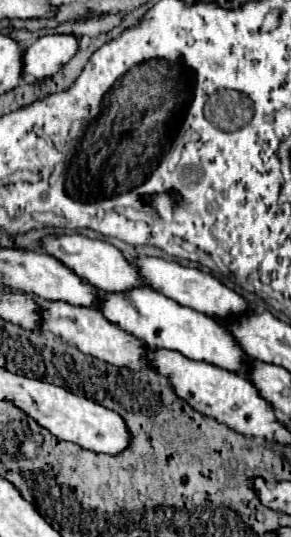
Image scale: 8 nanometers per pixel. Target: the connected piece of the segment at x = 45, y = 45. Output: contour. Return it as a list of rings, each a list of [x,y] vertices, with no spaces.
[[[72,34],[42,36],[22,52],[22,74],[30,74],[36,80],[54,76],[74,54],[78,52],[78,40]]]

